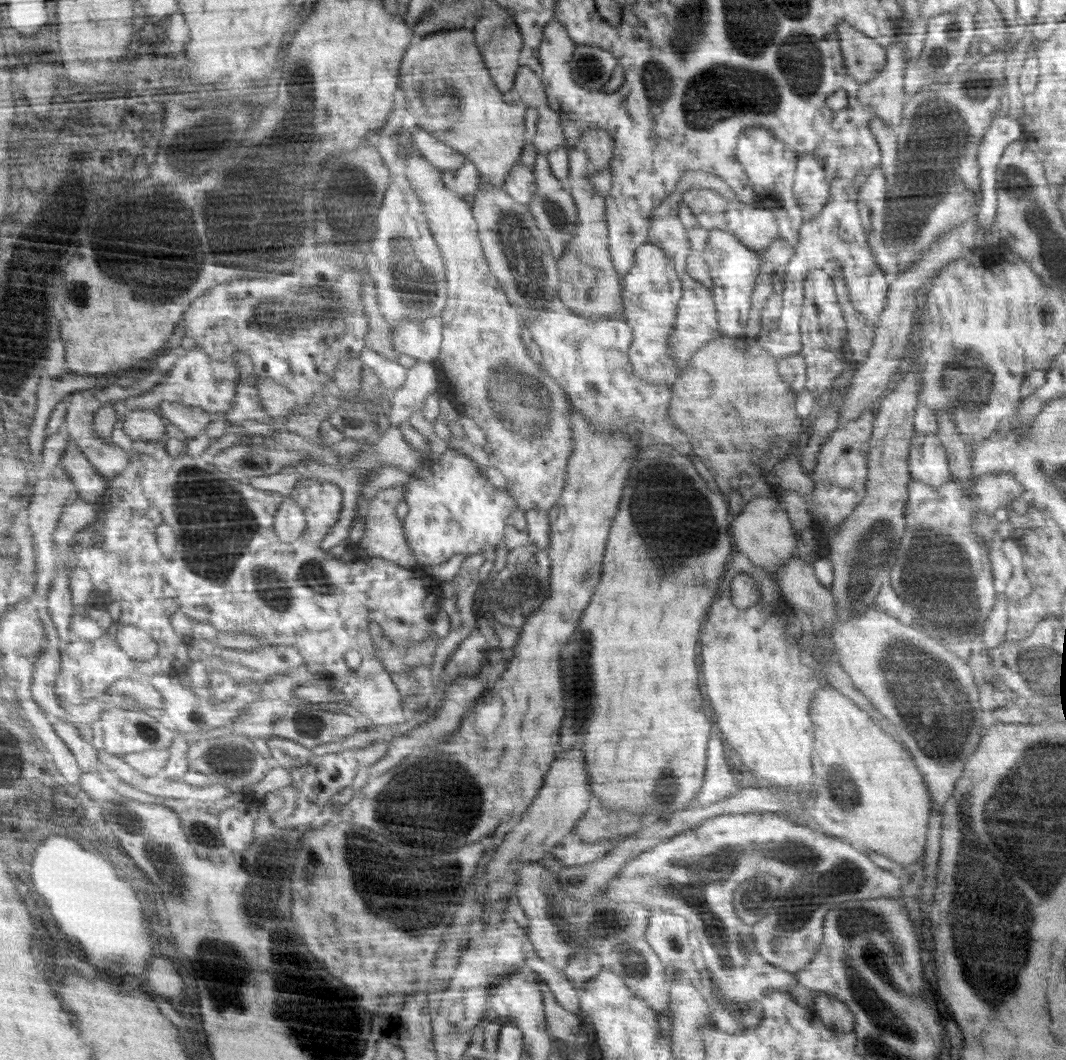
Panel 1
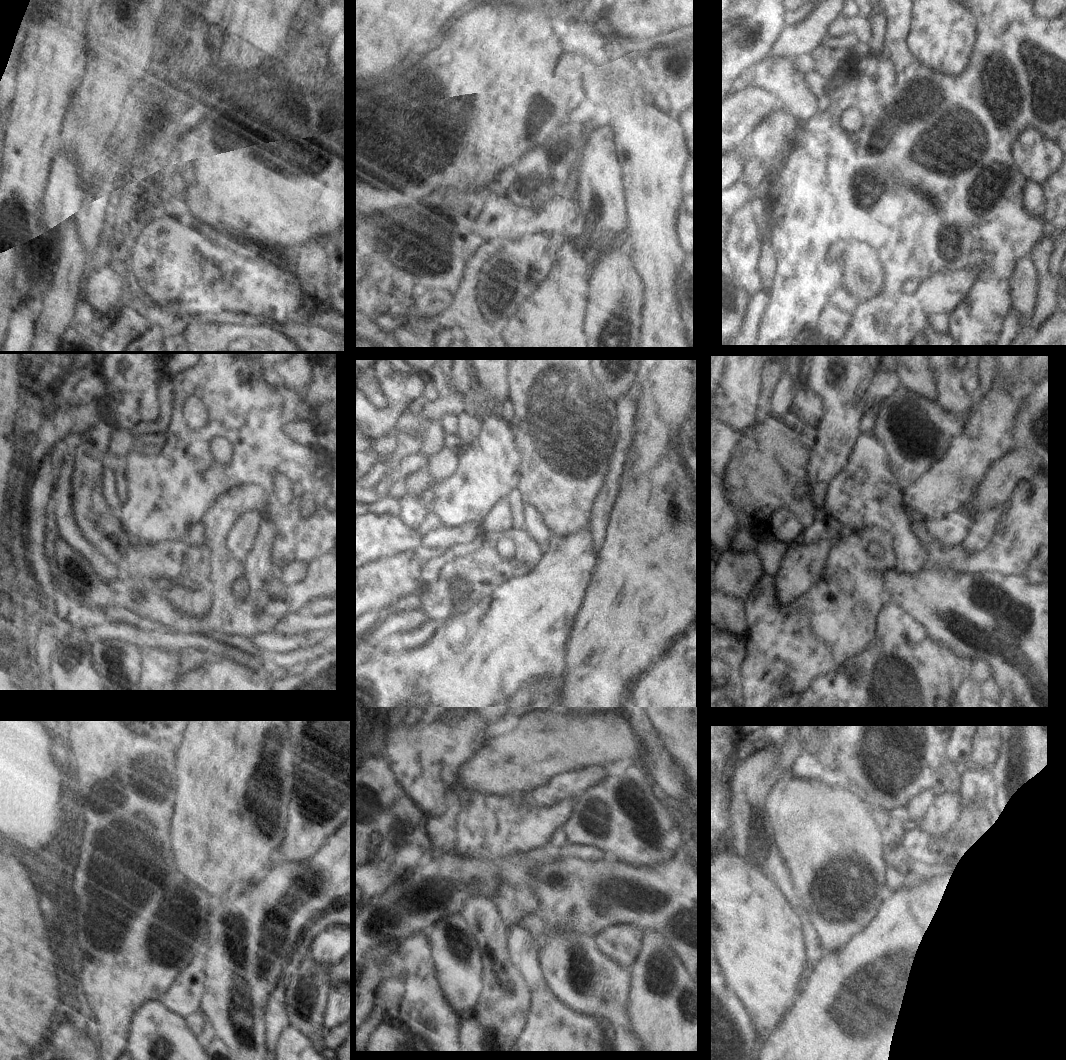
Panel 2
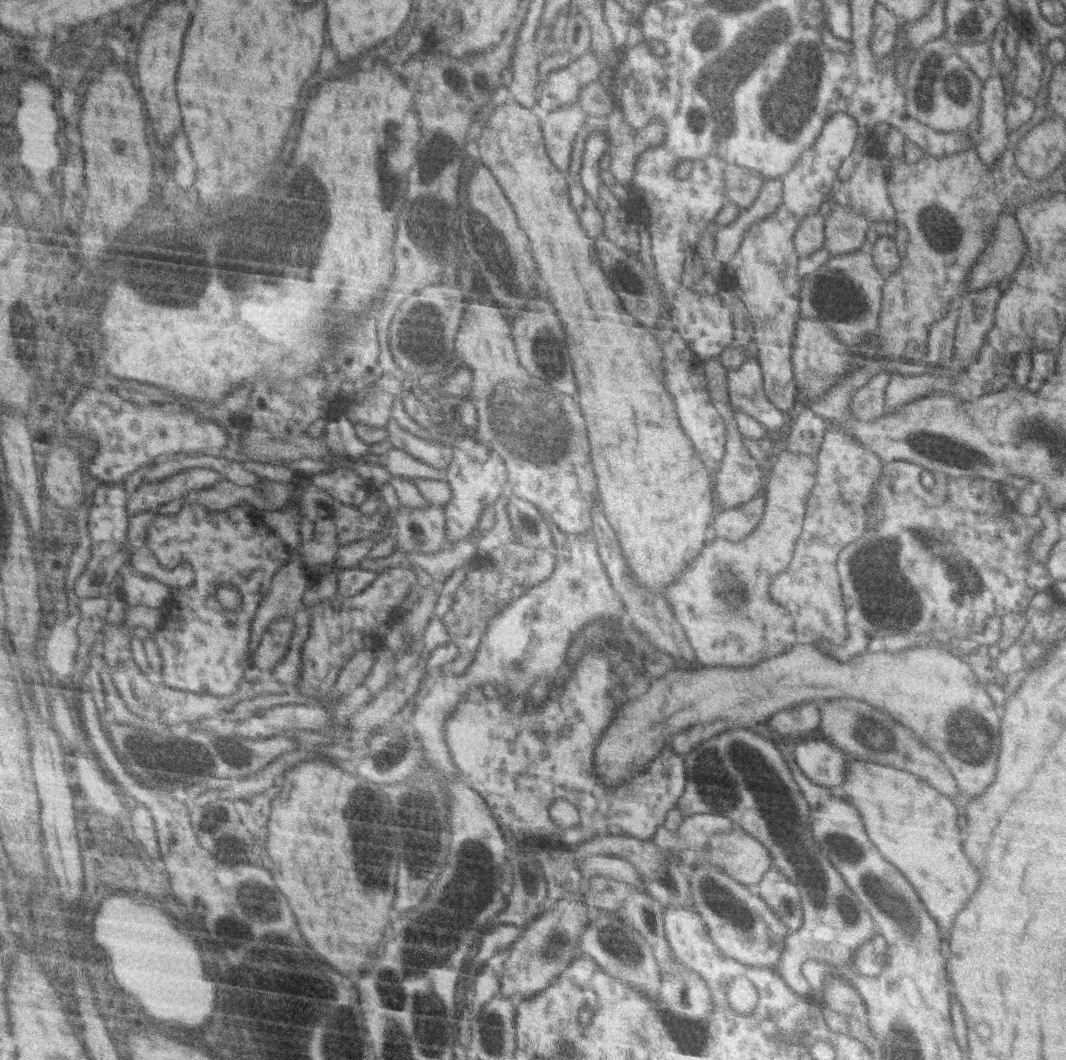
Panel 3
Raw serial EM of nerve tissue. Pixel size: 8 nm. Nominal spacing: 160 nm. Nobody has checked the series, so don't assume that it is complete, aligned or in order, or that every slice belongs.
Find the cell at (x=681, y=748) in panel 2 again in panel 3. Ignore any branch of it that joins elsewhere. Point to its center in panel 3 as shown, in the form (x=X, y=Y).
(x=723, y=601)

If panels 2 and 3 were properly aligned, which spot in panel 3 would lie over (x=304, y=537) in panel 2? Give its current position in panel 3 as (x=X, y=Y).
(x=337, y=641)

